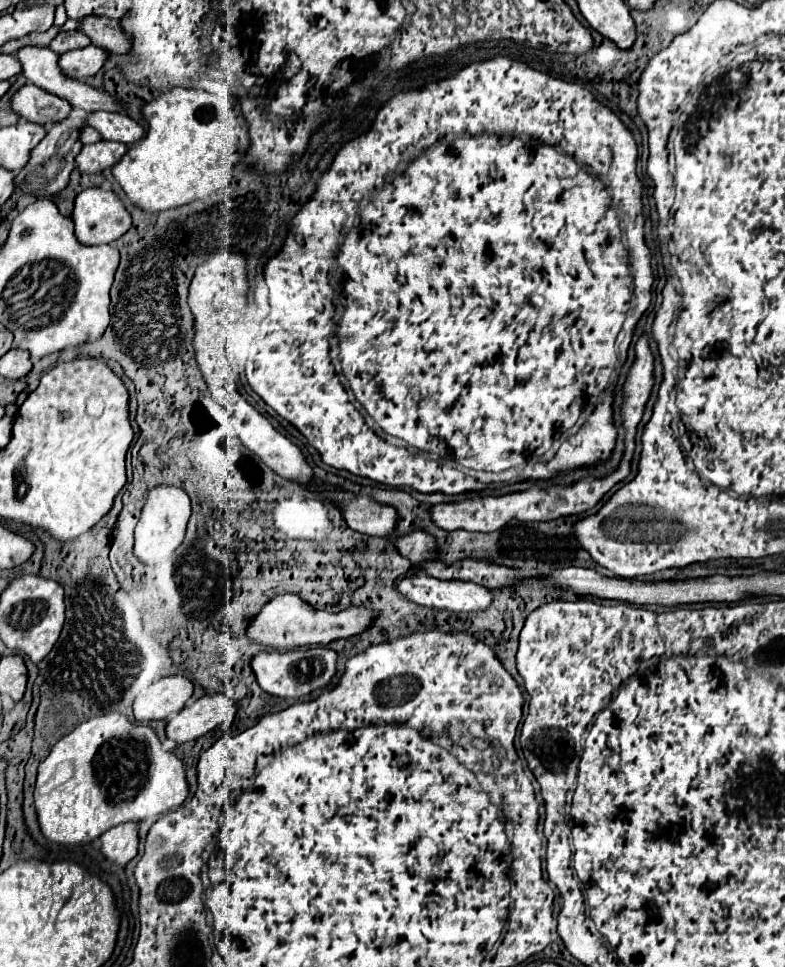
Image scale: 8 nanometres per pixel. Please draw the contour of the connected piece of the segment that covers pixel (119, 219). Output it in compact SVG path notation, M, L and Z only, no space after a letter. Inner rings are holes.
M99 187L85 189L75 199L75 209L71 215L75 223L75 237L85 245L101 245L101 243L113 243L121 235L125 235L131 227L131 215L121 203L121 199L113 191L103 191Z

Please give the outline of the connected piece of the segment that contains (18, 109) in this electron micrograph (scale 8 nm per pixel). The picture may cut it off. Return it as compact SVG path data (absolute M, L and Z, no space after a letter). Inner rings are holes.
M27 83L11 97L11 109L15 115L19 115L19 119L47 127L63 121L69 115L71 105Z

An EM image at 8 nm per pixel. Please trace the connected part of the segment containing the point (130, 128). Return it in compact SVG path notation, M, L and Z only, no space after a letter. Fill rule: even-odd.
M87 111L85 125L99 131L103 139L121 141L127 145L139 141L145 133L137 121L129 119L123 113L111 113L111 111Z

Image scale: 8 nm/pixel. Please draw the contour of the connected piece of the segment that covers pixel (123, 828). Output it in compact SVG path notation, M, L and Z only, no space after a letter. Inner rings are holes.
M137 823L117 825L117 829L109 829L109 833L103 833L99 841L101 841L99 853L107 861L125 867L137 855L137 847L139 847Z

